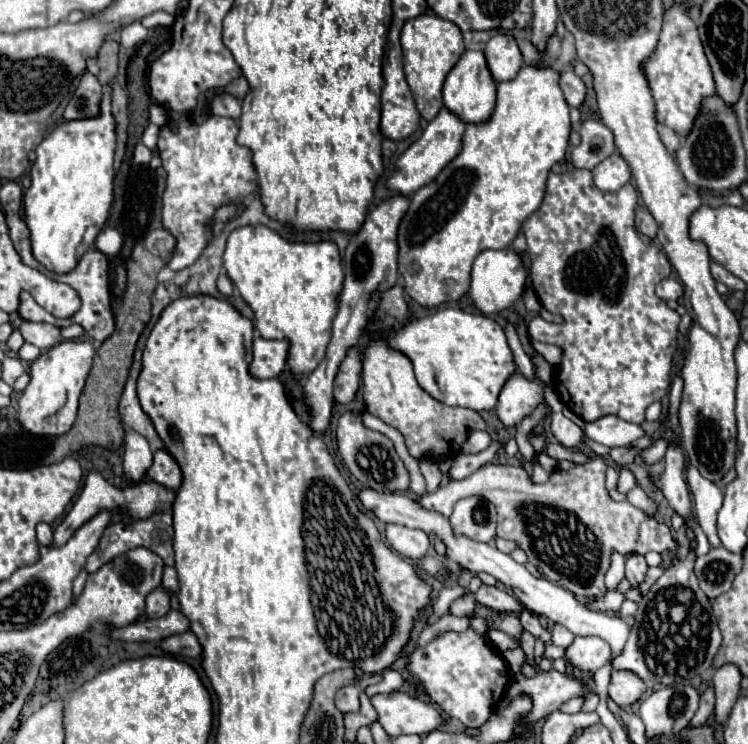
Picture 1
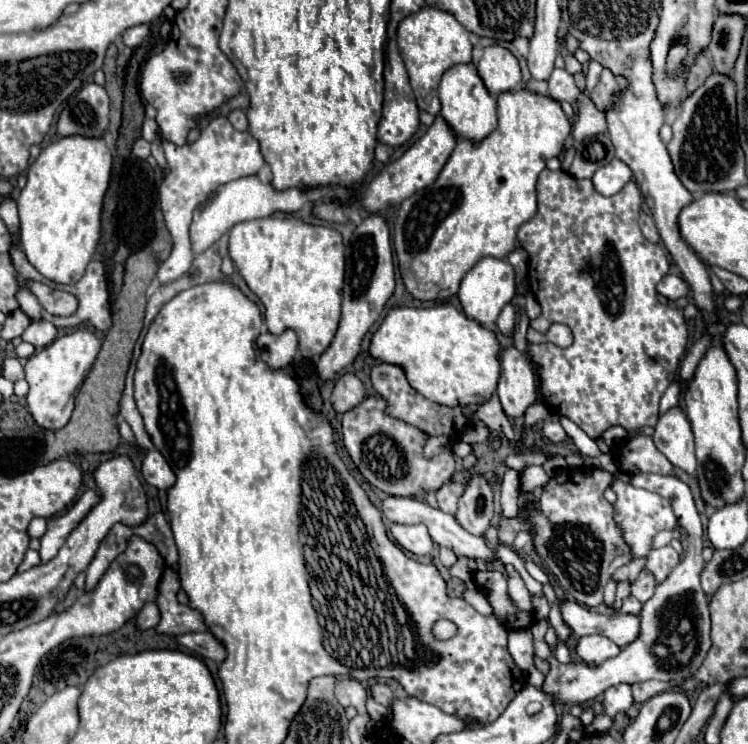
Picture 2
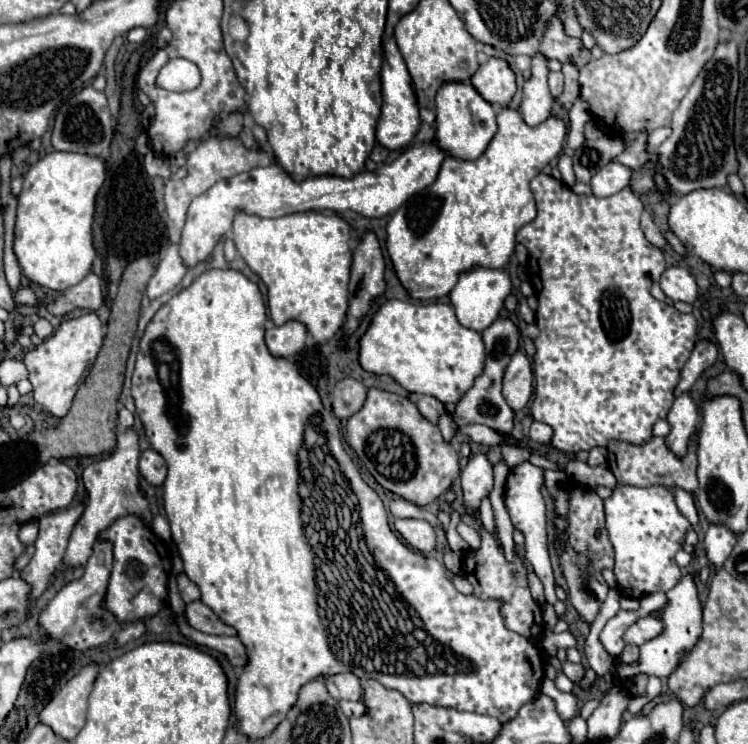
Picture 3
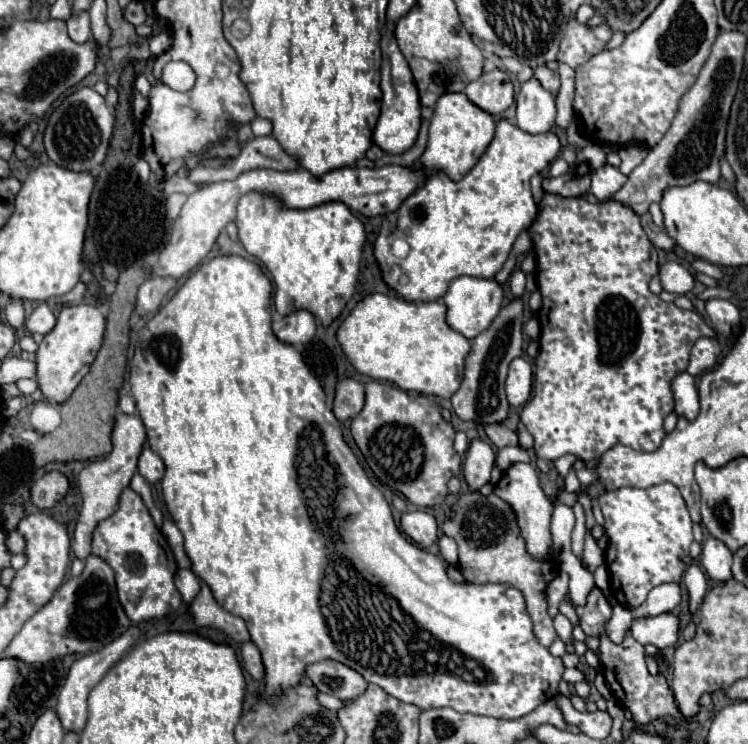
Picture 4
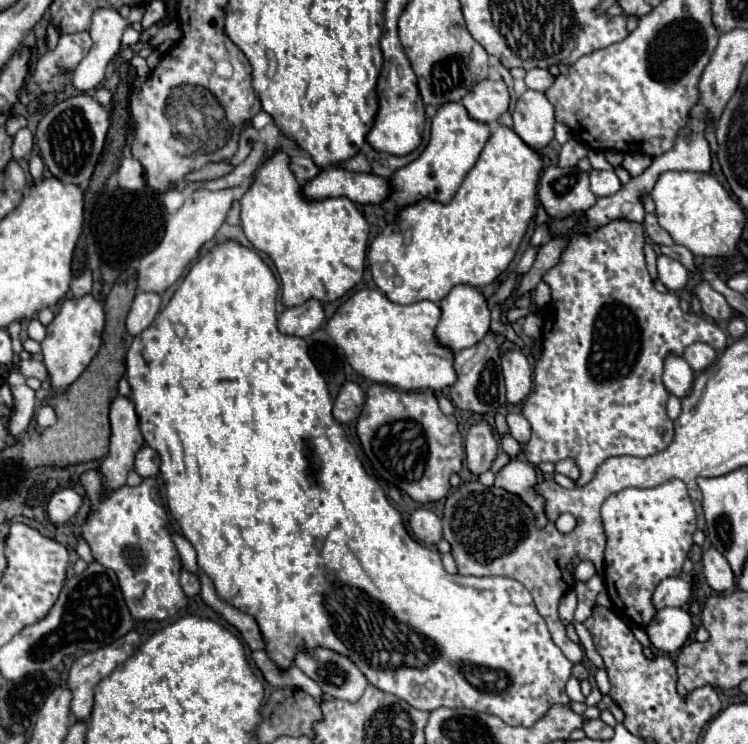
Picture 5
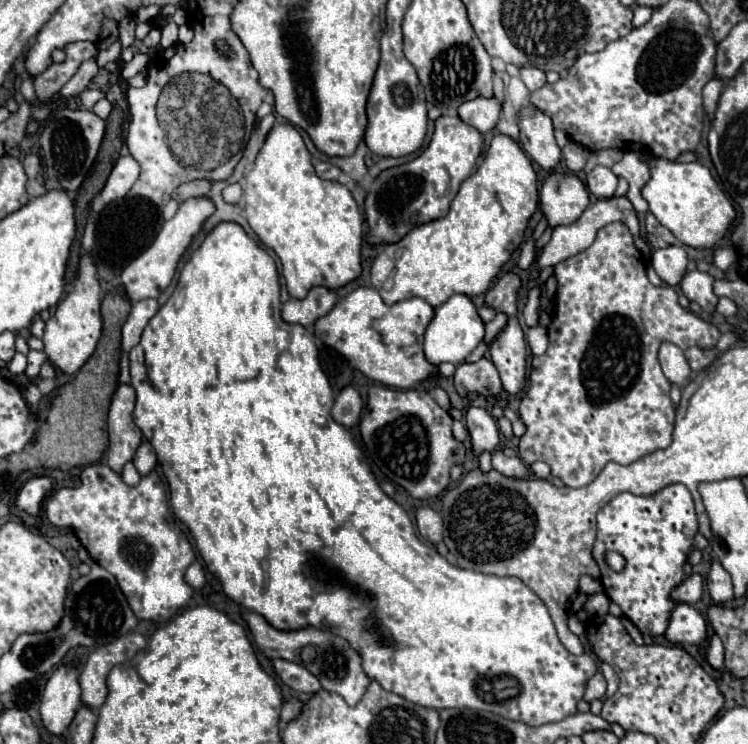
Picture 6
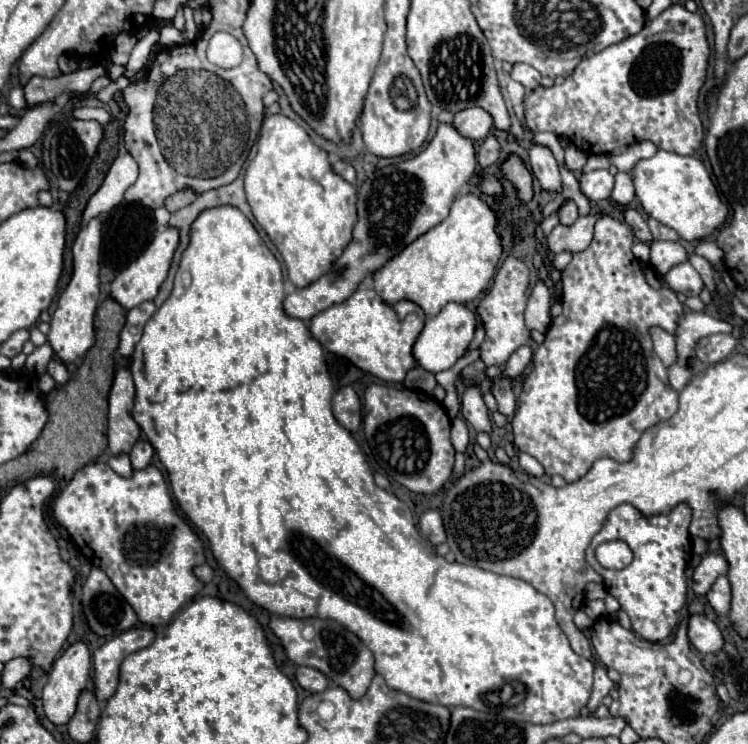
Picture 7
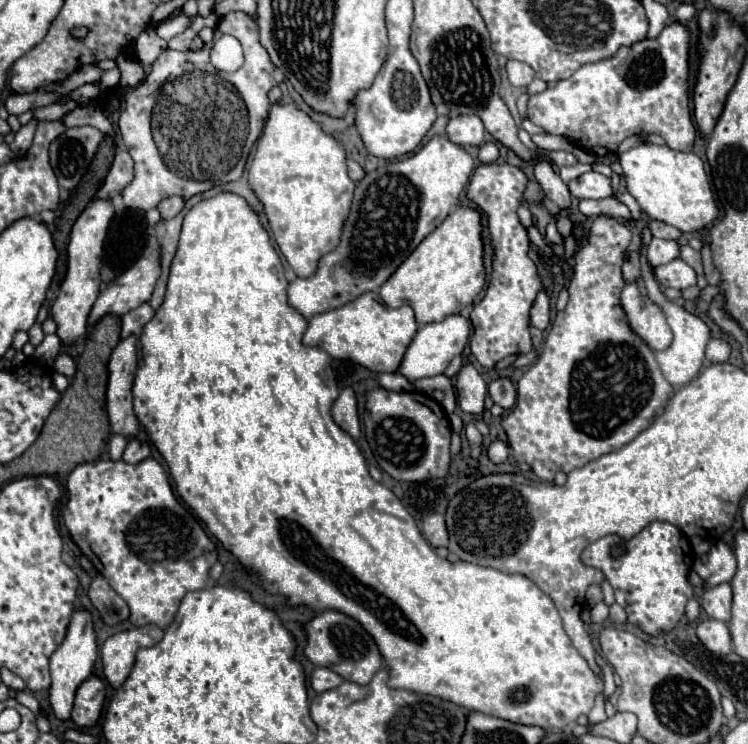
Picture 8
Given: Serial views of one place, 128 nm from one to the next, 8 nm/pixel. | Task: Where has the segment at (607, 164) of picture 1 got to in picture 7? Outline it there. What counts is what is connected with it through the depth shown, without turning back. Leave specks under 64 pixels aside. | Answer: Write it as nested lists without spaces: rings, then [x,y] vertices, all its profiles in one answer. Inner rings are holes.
[[[594,170],[580,176],[582,194],[586,194],[594,202],[610,198],[612,188],[614,188],[614,176],[608,170]]]

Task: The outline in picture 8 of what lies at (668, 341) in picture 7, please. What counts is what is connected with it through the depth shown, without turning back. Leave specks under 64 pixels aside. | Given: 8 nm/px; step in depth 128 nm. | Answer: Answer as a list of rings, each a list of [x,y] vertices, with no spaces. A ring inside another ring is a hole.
[[[628,252],[624,262],[626,286],[622,290],[622,308],[628,314],[632,330],[644,338],[654,350],[662,352],[672,344],[672,330],[664,318],[664,312],[648,298],[644,282],[640,280],[640,260],[636,252]]]

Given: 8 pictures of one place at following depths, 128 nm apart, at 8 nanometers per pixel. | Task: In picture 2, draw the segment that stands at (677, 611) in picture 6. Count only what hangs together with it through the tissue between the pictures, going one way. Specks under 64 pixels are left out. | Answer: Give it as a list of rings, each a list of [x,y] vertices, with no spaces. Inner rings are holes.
[[[556,600],[560,614],[564,622],[572,628],[576,636],[588,636],[588,634],[600,634],[610,638],[614,644],[624,648],[632,640],[636,640],[640,632],[640,620],[638,616],[622,614],[622,612],[596,612],[590,610],[578,602],[570,600]]]

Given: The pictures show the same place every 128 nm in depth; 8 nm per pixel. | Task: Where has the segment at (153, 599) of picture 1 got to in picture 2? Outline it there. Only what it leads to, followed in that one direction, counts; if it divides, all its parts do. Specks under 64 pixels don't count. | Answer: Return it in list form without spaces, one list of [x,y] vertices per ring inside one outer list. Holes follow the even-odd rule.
[[[148,602],[136,616],[136,626],[138,630],[148,630],[154,628],[160,622],[160,610],[156,606],[156,602]]]

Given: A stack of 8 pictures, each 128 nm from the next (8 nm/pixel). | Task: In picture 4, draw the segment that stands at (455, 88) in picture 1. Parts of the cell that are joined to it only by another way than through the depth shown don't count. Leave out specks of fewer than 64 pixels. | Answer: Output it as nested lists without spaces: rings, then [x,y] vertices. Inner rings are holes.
[[[448,92],[440,96],[434,106],[434,116],[430,120],[428,146],[418,162],[420,168],[424,168],[428,174],[432,174],[432,170],[442,170],[452,180],[460,180],[478,162],[478,158],[492,142],[494,128],[494,118],[486,110],[472,104],[464,92]]]

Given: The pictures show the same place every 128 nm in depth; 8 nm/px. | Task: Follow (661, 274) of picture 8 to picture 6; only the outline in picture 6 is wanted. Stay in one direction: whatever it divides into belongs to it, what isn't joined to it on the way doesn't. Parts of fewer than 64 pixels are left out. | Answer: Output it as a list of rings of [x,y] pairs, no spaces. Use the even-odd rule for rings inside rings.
[[[700,270],[684,274],[680,282],[686,298],[690,302],[698,302],[706,314],[714,314],[718,304],[718,296],[714,294],[712,284],[714,284],[714,278],[708,272],[700,272]]]

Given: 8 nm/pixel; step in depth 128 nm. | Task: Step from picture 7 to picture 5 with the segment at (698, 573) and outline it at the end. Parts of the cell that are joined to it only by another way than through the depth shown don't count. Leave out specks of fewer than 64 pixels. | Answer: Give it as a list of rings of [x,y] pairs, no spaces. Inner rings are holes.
[[[668,578],[656,586],[652,602],[656,610],[662,610],[666,606],[680,608],[688,604],[690,598],[692,598],[692,582],[682,580],[682,578]]]

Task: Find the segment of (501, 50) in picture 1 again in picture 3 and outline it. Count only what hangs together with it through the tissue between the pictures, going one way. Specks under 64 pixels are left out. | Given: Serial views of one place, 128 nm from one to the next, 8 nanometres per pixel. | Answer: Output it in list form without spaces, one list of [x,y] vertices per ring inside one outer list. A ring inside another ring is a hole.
[[[488,58],[488,62],[476,70],[470,82],[484,100],[496,106],[510,104],[516,92],[516,74],[502,58]]]

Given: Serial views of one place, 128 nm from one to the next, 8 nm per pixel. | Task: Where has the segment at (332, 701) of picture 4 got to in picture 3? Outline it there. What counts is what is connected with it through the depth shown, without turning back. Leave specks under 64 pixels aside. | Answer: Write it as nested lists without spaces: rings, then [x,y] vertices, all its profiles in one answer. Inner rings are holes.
[[[342,700],[342,702],[340,702],[340,708],[342,708],[342,712],[344,712],[348,718],[354,718],[354,716],[362,716],[362,714],[364,714],[364,704],[362,704],[362,702]]]

